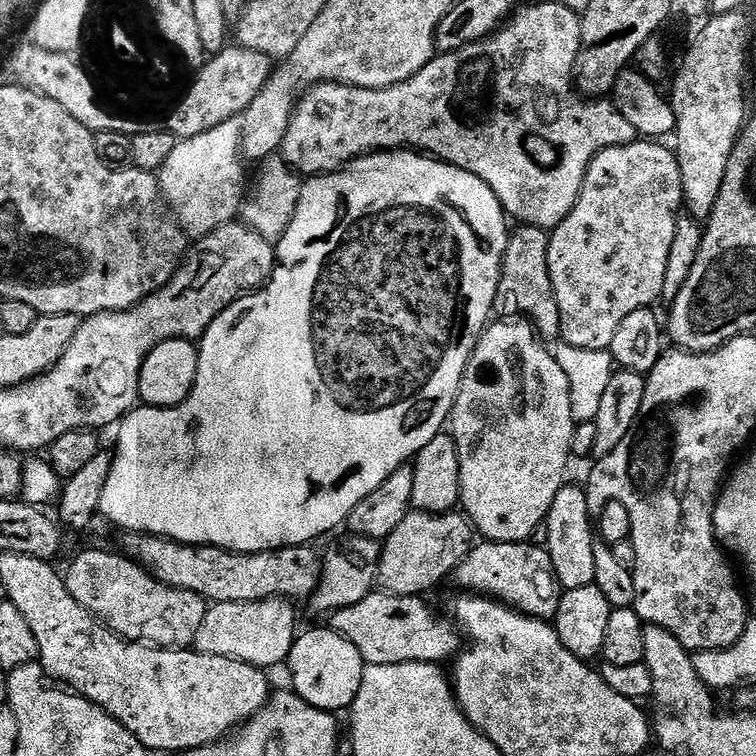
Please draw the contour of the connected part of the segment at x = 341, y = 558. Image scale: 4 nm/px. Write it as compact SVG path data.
M347 534L322 552L320 582L314 594L308 597L306 607L316 616L331 617L333 612L355 606L378 588L381 541L355 534Z

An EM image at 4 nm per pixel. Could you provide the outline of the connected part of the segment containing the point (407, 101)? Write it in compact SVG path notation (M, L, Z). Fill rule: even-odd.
M553 2L553 4L532 4L529 8L523 8L523 6L520 6L513 11L509 19L504 21L504 25L502 25L495 34L488 36L485 40L479 40L473 44L467 44L465 48L459 48L453 52L446 52L433 56L432 61L428 63L425 68L418 70L418 74L414 74L410 78L406 78L406 82L398 82L389 88L355 88L354 86L346 86L345 84L313 84L312 87L307 89L307 91L301 95L300 99L296 101L296 109L292 111L290 126L288 127L288 139L286 141L287 151L292 151L306 167L313 168L313 170L316 171L316 174L327 174L330 172L338 172L341 168L348 167L353 160L359 160L362 156L371 156L373 152L382 152L385 150L408 150L413 146L420 146L416 144L437 144L438 147L449 148L454 155L461 156L461 158L456 158L459 158L465 165L467 165L467 167L471 168L477 176L480 176L482 180L486 182L486 186L490 186L490 190L494 190L494 194L498 198L498 202L504 208L505 213L507 213L513 221L520 220L516 222L519 222L521 225L529 228L543 228L545 230L557 228L557 226L560 225L561 222L563 222L563 220L565 220L565 218L570 214L570 210L574 210L574 202L578 202L578 194L582 190L584 175L586 174L586 170L590 166L590 162L594 159L594 157L596 157L603 148L609 148L610 146L618 144L632 144L638 138L636 118L631 107L629 107L627 103L619 104L616 100L587 100L587 98L584 97L578 89L576 89L576 76L578 78L578 65L580 62L580 50L582 47L580 43L580 39L582 38L580 17L581 13L567 9L566 6L560 4L559 2Z

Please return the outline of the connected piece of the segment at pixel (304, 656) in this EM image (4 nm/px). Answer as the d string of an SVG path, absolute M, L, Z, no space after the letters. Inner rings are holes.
M328 626L301 631L286 661L286 669L292 675L291 691L310 702L310 706L333 714L340 714L343 708L344 711L351 709L358 686L362 686L364 666L362 654Z

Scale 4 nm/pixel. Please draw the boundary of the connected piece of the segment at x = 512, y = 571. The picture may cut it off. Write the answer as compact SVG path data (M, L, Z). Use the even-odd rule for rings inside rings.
M484 540L477 543L466 554L466 558L457 566L454 581L468 594L486 596L489 600L498 600L524 616L533 616L536 620L555 621L562 589L558 574L554 574L554 562L547 548L539 548L530 542L498 542Z

